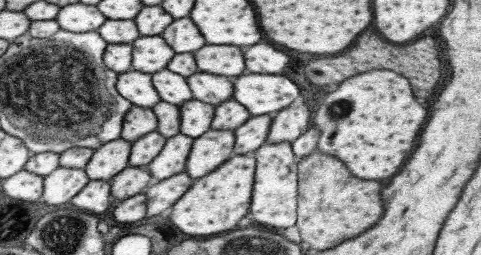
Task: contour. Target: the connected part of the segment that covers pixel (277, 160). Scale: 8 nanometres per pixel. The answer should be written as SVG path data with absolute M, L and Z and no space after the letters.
M290 142L264 143L252 153L255 157L255 181L250 212L256 222L278 228L278 232L296 225L298 159Z

